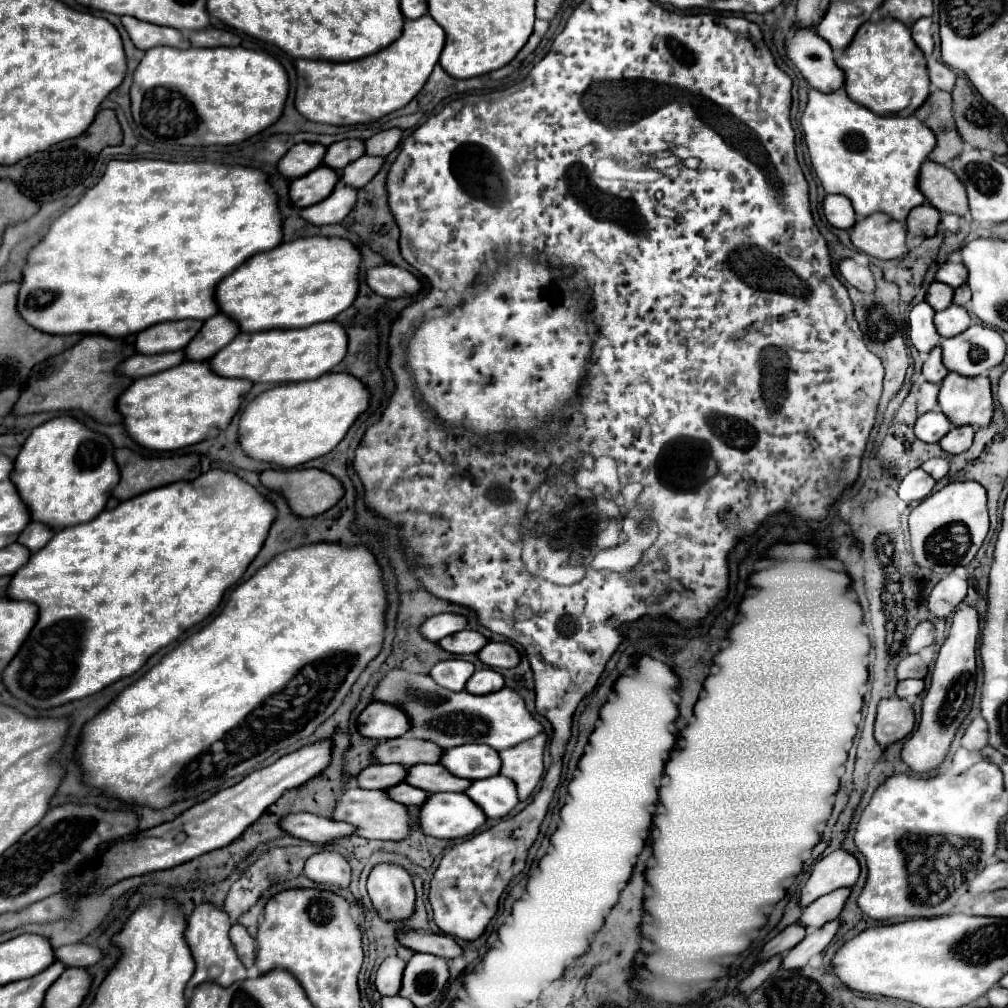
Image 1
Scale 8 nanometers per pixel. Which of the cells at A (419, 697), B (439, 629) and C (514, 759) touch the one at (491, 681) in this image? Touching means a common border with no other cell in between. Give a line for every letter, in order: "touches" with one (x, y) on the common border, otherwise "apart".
A: touches (483, 693)
B: apart
C: apart

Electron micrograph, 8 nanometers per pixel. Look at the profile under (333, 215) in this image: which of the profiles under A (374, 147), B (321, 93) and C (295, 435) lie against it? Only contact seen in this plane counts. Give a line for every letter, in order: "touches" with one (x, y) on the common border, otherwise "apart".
A: apart
B: apart
C: apart

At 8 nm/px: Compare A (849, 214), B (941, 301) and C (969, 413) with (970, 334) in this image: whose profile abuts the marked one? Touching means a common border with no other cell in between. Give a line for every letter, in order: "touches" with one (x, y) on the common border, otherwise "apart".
A: apart
B: apart
C: touches (964, 375)

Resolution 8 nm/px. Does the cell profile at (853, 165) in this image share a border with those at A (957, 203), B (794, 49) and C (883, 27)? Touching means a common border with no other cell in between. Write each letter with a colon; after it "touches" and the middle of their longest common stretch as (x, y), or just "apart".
A: touches (918, 181)
B: touches (826, 92)
C: touches (870, 109)

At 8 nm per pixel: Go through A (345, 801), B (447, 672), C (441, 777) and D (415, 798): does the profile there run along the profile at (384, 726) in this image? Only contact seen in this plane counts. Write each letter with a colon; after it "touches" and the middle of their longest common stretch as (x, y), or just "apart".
A: apart
B: apart
C: apart
D: apart

